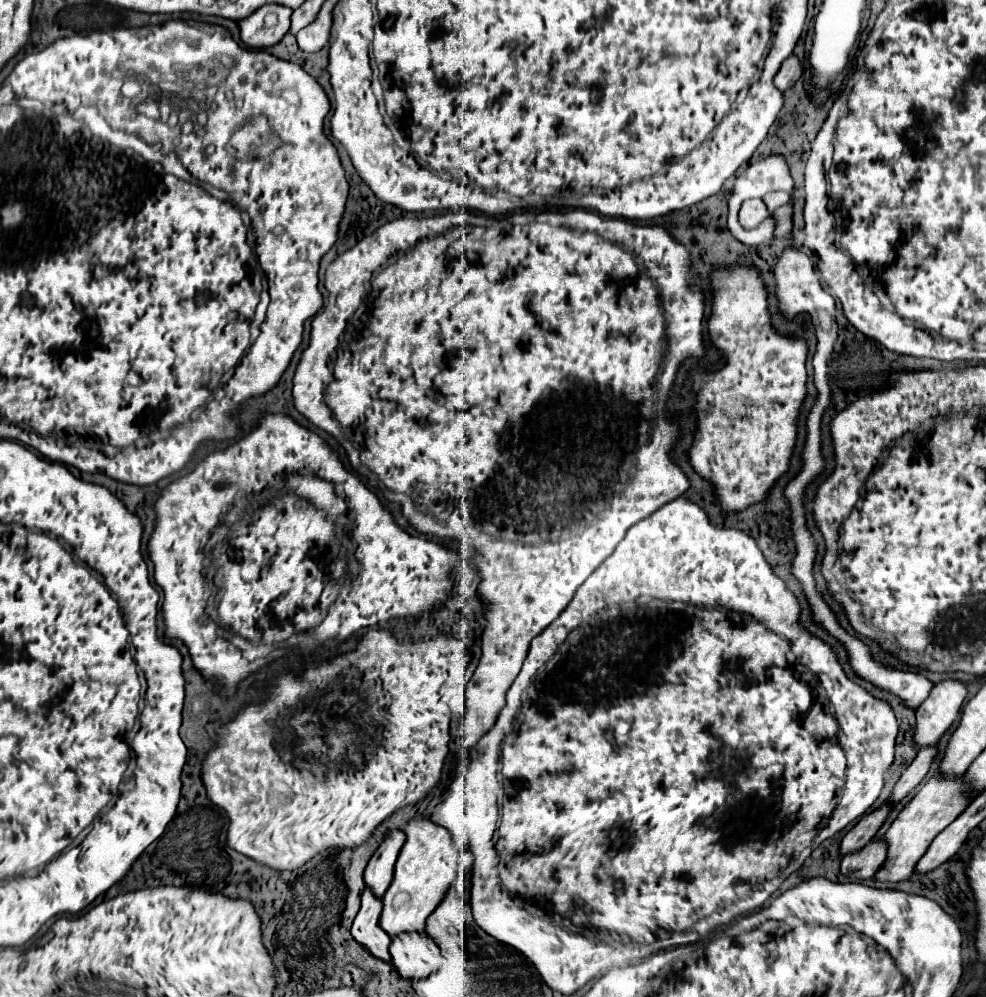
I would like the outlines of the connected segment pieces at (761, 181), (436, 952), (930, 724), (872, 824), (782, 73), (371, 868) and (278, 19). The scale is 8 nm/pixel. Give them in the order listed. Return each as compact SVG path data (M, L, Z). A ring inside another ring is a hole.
M770 156L762 162L748 166L738 178L734 186L734 194L728 204L728 214L738 212L742 202L748 198L762 198L770 192L784 190L792 194L794 182L790 178L788 164L782 156Z
M426 934L394 936L390 956L400 978L422 980L436 972L444 960L442 950Z
M942 680L932 688L930 696L916 710L914 744L918 748L936 746L940 742L942 734L958 718L966 694L966 684L958 680Z
M880 806L876 812L864 816L844 838L840 844L840 856L846 856L850 852L856 852L858 848L864 848L864 844L868 844L874 834L878 832L878 828L884 824L886 816L890 812L890 806Z
M790 56L790 58L782 64L782 68L778 70L778 74L774 76L774 86L776 86L780 92L784 92L784 90L792 88L792 86L800 80L800 76L802 76L802 64L800 64L800 60L798 60L796 56Z
M392 830L388 838L382 842L382 846L376 850L376 854L370 858L370 864L364 870L364 882L374 892L376 898L382 898L386 894L392 882L394 864L398 860L404 842L406 842L406 834L400 830Z
M266 4L266 8L258 8L254 16L238 22L242 42L248 48L268 48L278 44L290 30L290 14L290 8L276 4Z

